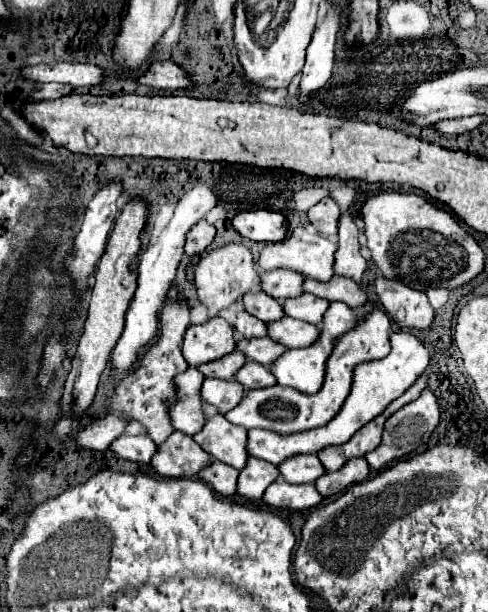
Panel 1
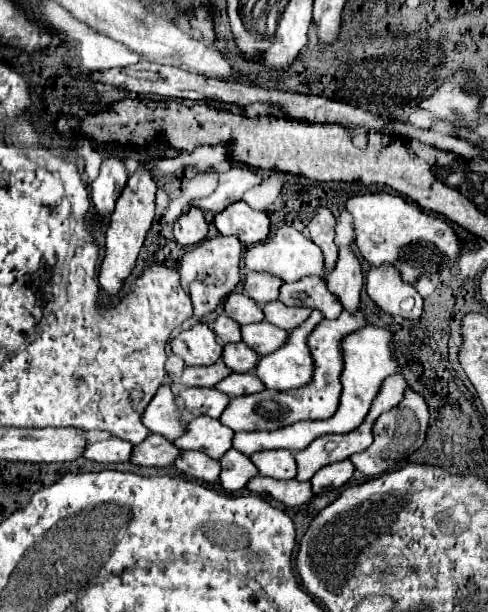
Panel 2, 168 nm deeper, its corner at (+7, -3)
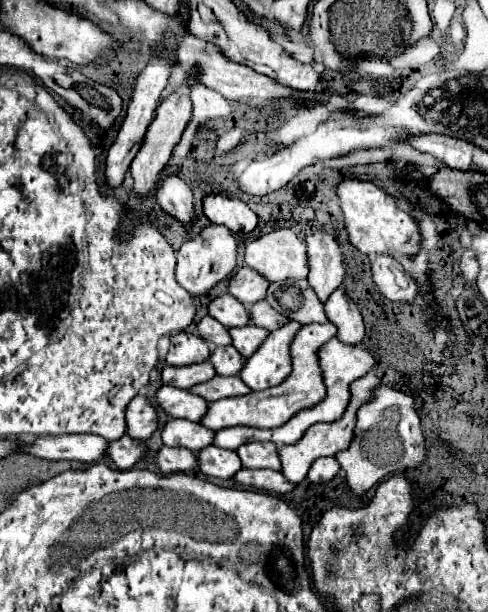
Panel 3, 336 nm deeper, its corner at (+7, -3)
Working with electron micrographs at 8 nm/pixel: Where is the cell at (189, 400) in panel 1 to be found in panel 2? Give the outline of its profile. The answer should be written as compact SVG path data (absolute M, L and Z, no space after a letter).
M162 385L148 407L142 413L142 423L152 431L158 433L170 441L180 437L184 433L184 425L178 419L180 409L176 405L176 397L170 389L170 385Z

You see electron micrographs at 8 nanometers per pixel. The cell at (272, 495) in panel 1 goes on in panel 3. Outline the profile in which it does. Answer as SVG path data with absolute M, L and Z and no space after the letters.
M242 469L236 473L234 481L252 489L264 489L278 495L286 495L296 489L296 485L284 479L280 471L272 471L272 469Z

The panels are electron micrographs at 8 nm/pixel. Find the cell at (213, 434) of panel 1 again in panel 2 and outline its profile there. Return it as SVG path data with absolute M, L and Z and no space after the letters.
M196 417L186 425L186 433L174 439L174 445L182 451L196 449L212 459L220 459L220 455L232 447L232 435L234 431L224 427L218 419Z

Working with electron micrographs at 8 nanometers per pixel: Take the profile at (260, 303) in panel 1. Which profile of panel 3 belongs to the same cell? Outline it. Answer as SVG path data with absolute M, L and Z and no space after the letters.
M232 295L216 297L210 303L210 315L218 319L224 327L244 327L250 323L250 311Z

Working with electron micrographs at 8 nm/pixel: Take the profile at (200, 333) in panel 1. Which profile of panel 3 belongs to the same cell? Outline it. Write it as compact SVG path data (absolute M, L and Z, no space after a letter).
M180 331L178 335L172 337L170 351L166 355L168 365L192 365L192 363L202 363L210 355L208 343L200 339L200 335L190 333L190 331Z

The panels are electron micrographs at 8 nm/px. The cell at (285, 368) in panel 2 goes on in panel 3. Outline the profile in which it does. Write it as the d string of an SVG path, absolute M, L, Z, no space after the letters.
M290 321L278 331L272 331L262 347L250 359L246 359L244 369L240 371L240 379L252 391L262 391L288 379L292 373L290 345L300 327L302 323Z

